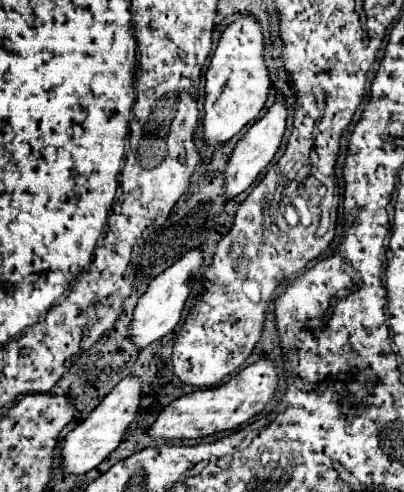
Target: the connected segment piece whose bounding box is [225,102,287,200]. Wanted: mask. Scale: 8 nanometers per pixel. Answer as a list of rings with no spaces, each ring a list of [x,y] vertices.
[[[275,102],[269,112],[265,112],[263,118],[259,118],[249,130],[247,134],[235,144],[227,168],[225,168],[225,198],[233,200],[237,194],[245,192],[255,178],[259,176],[259,172],[273,160],[273,156],[277,154],[283,134],[285,134],[285,124],[287,124],[287,110],[283,106],[283,102]]]

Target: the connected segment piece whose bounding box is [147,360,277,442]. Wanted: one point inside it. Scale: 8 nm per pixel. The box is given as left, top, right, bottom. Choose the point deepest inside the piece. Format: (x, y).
(226, 407)

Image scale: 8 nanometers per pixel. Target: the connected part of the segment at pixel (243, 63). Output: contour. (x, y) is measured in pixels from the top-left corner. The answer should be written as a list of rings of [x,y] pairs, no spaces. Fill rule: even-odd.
[[[239,18],[223,30],[211,64],[205,72],[203,140],[209,146],[229,142],[243,126],[253,122],[267,100],[269,72],[263,58],[263,34],[255,18]]]

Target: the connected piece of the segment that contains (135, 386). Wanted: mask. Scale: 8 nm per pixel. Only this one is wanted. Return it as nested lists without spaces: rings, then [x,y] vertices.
[[[135,376],[123,378],[105,398],[103,402],[83,420],[73,428],[61,444],[61,464],[59,470],[63,476],[81,476],[93,468],[97,468],[119,444],[129,428],[131,420],[135,420],[137,410],[139,410],[139,392],[141,392],[141,382]]]

